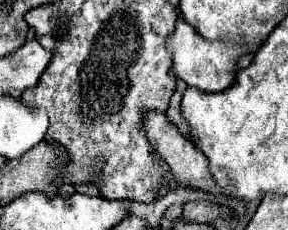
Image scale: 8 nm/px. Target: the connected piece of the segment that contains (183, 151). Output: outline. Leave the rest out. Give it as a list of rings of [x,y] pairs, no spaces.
[[[146,111],[144,117],[146,117],[146,119],[142,119],[142,123],[144,123],[144,135],[146,135],[146,139],[156,147],[156,153],[170,165],[172,175],[174,175],[176,179],[182,179],[184,183],[190,183],[192,187],[196,187],[196,189],[200,189],[200,191],[206,191],[206,193],[210,193],[210,195],[220,197],[222,191],[214,185],[214,181],[212,181],[212,177],[210,177],[206,157],[178,131],[178,127],[176,127],[174,123],[168,121],[166,113],[162,113],[162,111]]]

